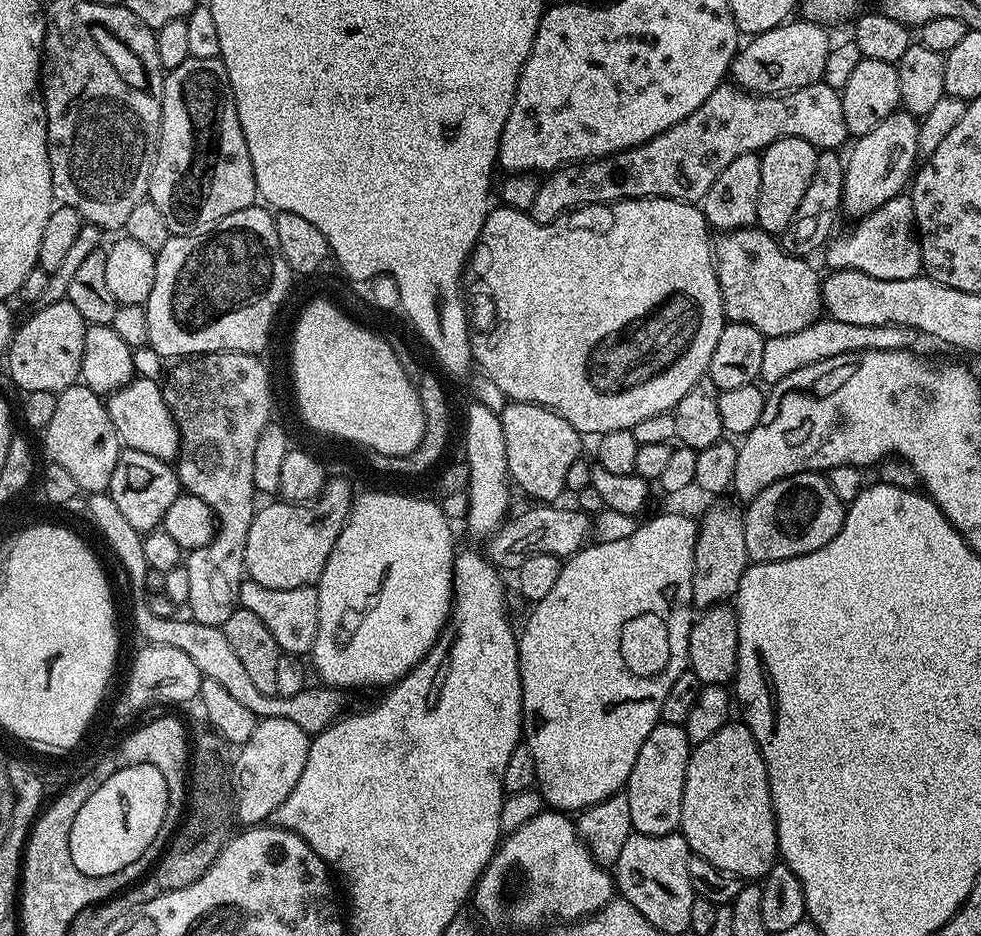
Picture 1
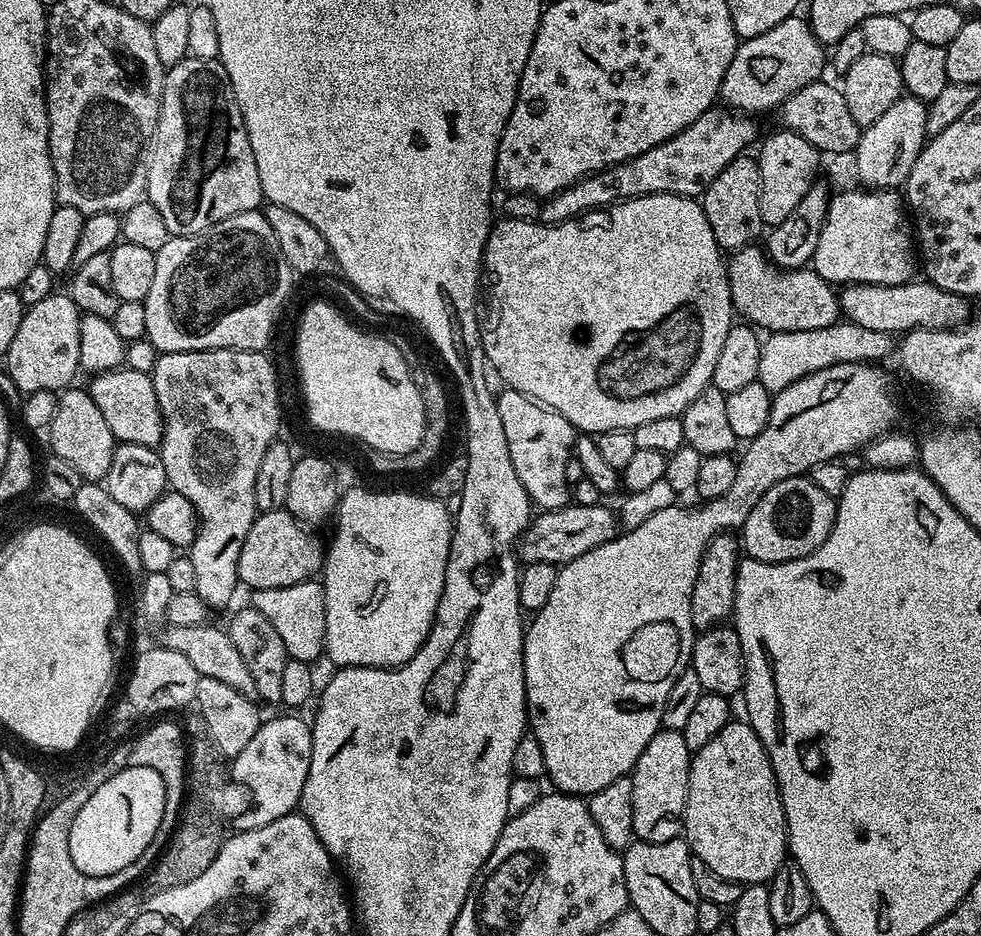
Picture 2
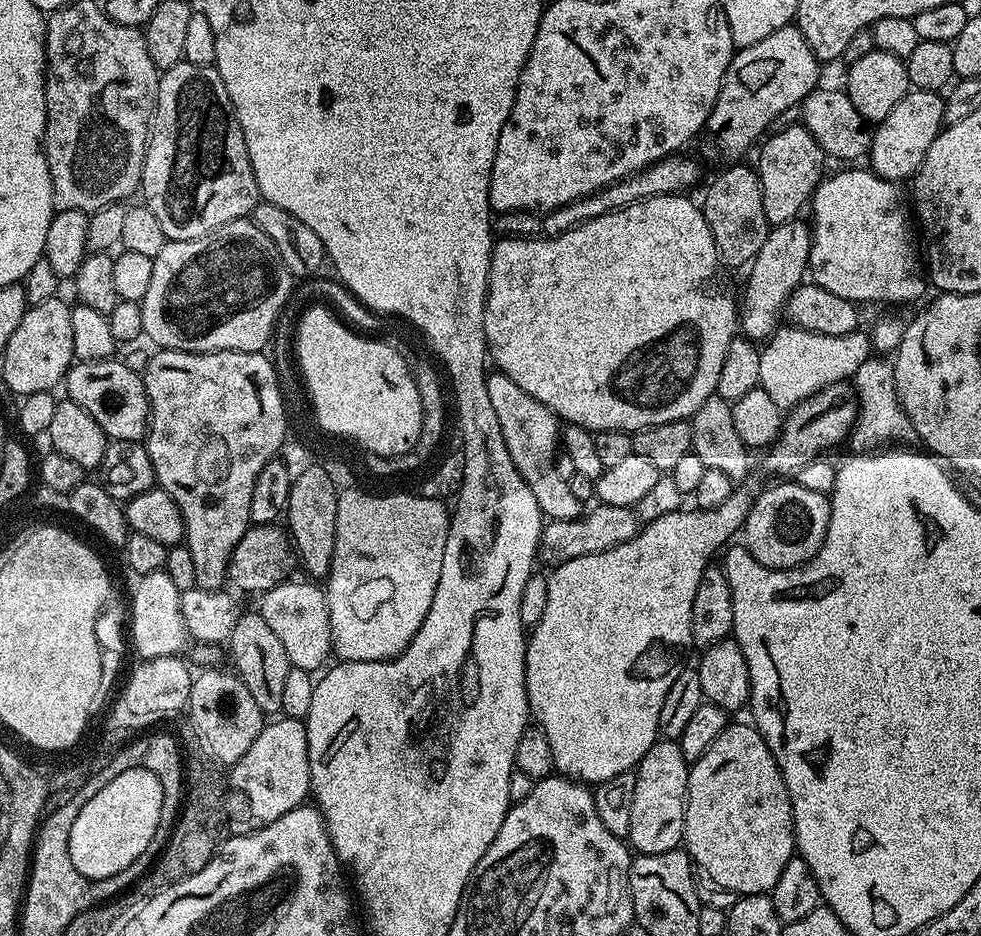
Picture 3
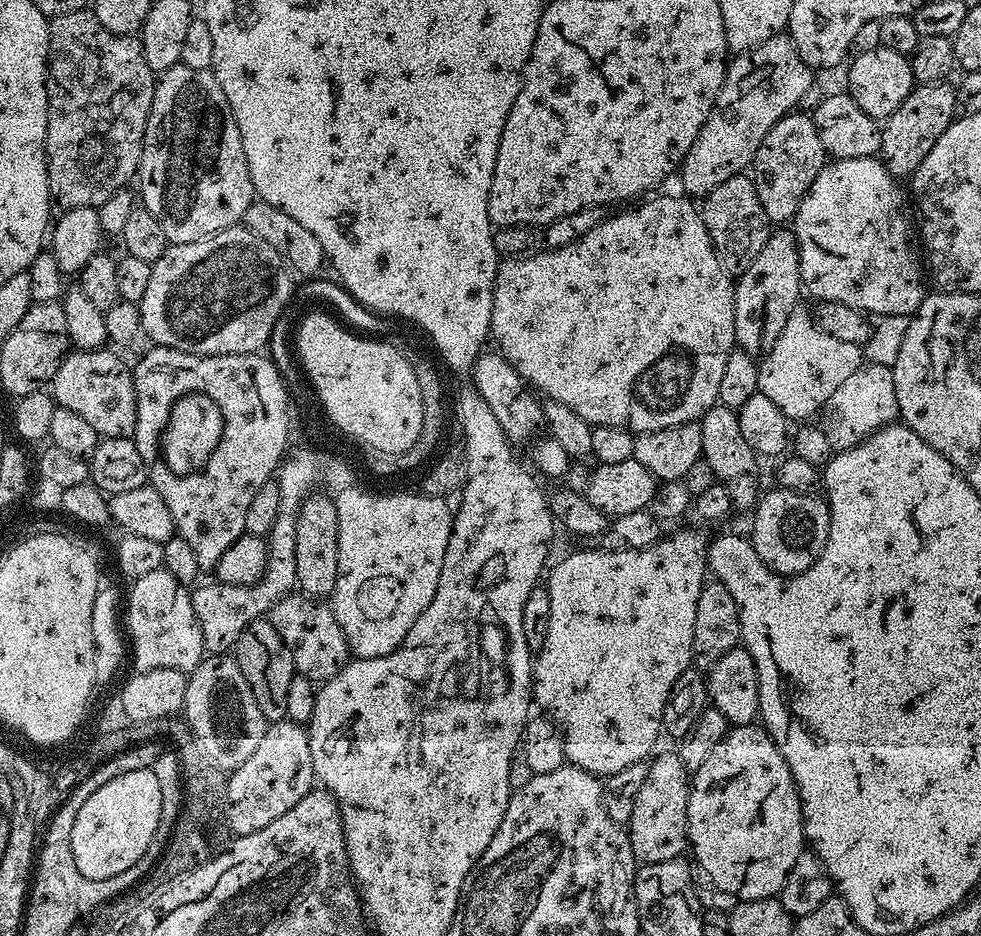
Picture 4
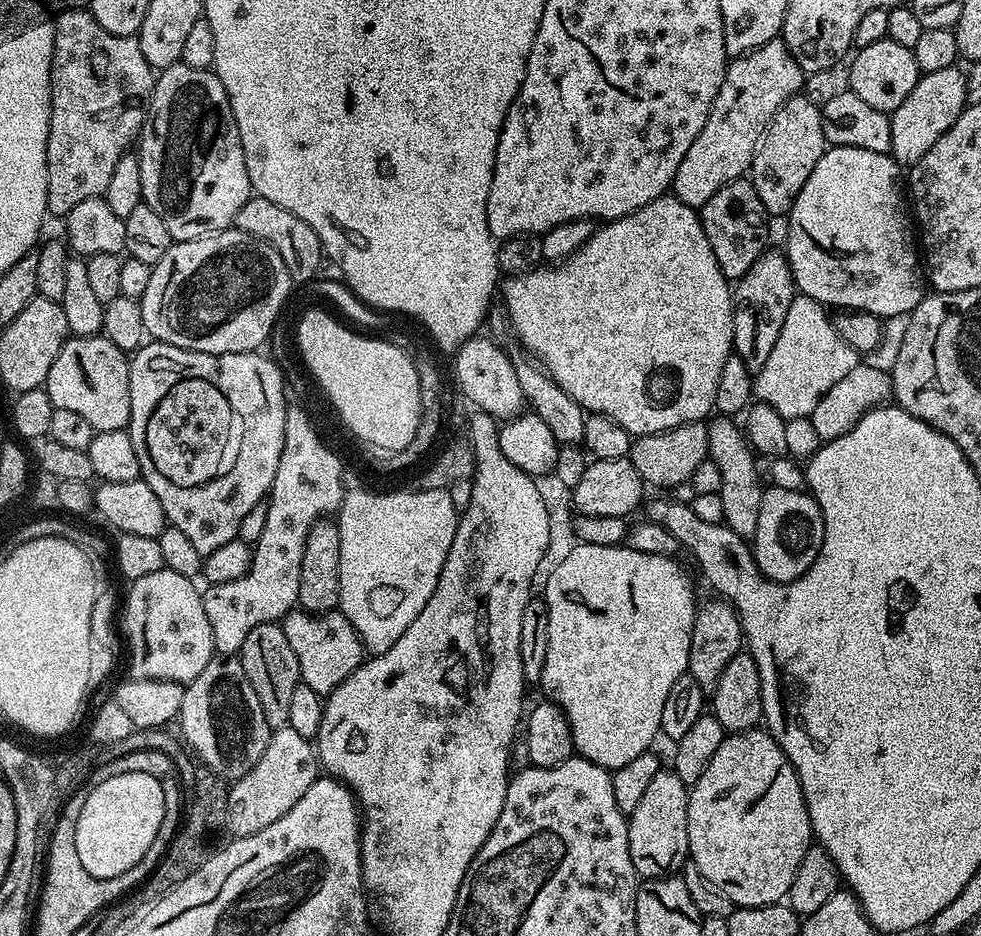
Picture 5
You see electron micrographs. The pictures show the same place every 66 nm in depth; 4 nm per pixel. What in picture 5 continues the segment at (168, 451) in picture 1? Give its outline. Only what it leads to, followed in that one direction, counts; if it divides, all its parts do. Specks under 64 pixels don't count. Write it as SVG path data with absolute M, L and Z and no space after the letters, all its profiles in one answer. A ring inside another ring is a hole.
M103 334L98 336L72 336L64 341L50 374L42 385L53 408L70 410L86 418L96 432L125 430L130 418L129 357Z

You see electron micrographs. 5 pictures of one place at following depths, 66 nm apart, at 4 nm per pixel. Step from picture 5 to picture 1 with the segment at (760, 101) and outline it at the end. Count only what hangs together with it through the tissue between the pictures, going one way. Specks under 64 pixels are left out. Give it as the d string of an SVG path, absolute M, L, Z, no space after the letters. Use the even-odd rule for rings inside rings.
M792 18L774 30L751 37L737 51L730 69L731 79L747 92L762 96L787 94L802 86L821 83L830 47L828 32L829 29L817 21Z

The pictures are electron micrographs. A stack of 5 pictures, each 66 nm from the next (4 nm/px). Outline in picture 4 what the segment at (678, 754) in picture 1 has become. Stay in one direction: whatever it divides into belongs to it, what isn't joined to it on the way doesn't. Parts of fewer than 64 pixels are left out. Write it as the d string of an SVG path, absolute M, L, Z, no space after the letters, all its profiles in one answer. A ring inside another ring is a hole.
M675 750L651 757L646 774L646 786L642 786L642 791L638 793L638 798L634 802L634 814L630 814L630 822L626 825L630 846L640 864L679 860L689 851L689 787L690 773L686 766L682 766L682 758L678 758Z

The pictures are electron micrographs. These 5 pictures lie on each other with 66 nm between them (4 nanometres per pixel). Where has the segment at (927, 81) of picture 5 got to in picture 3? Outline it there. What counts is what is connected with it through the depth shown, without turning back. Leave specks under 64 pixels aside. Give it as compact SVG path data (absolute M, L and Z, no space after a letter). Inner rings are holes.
M921 88L910 90L902 102L898 102L898 106L894 106L894 110L875 125L870 149L871 171L883 180L907 181L920 169L926 150L930 150L934 138L944 127L944 96Z

